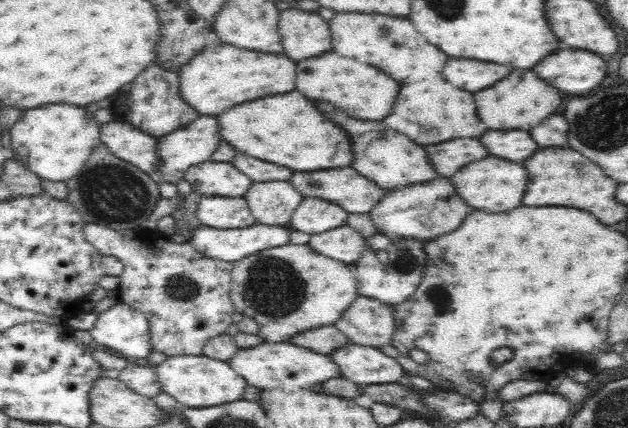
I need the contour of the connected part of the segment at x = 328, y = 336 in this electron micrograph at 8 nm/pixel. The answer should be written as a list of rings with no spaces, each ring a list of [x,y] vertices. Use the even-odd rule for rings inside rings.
[[[331,324],[295,332],[293,336],[289,336],[285,341],[287,344],[293,344],[298,348],[313,351],[320,355],[331,354],[331,352],[342,348],[349,342],[347,336]]]

